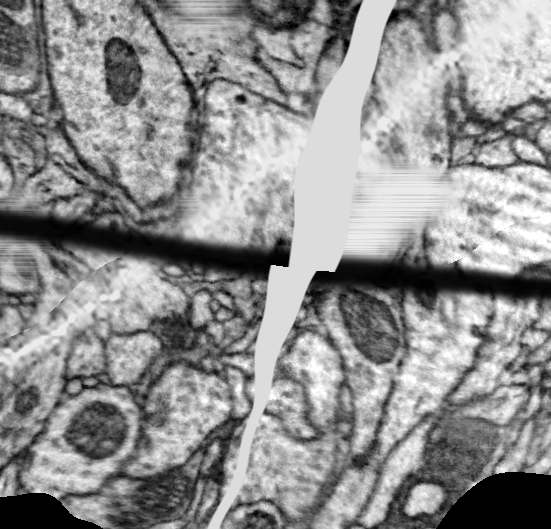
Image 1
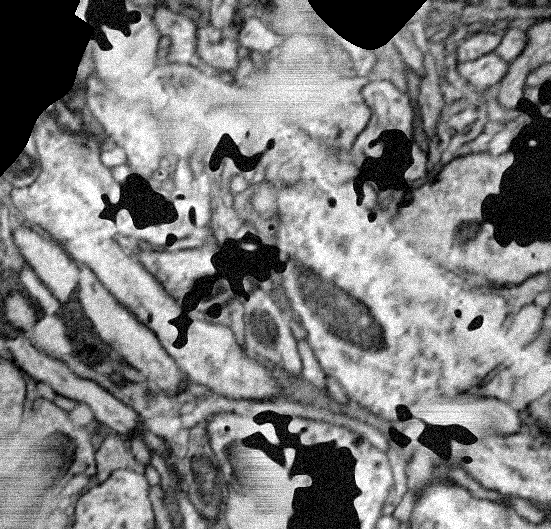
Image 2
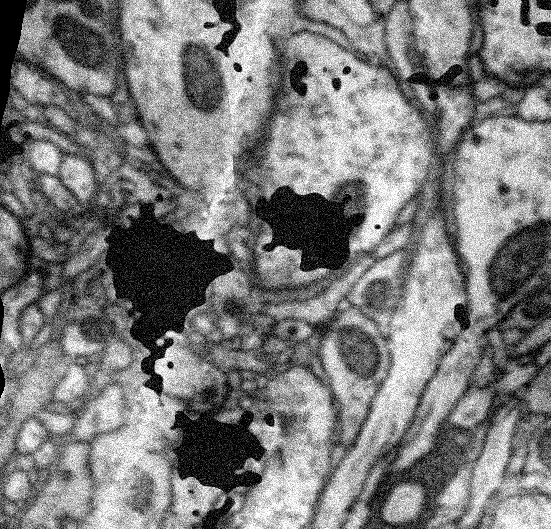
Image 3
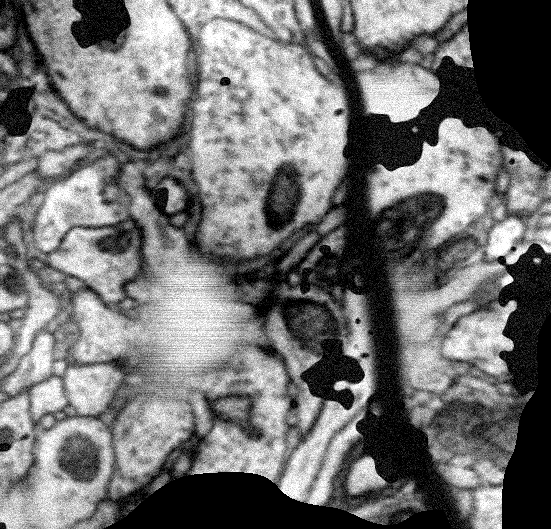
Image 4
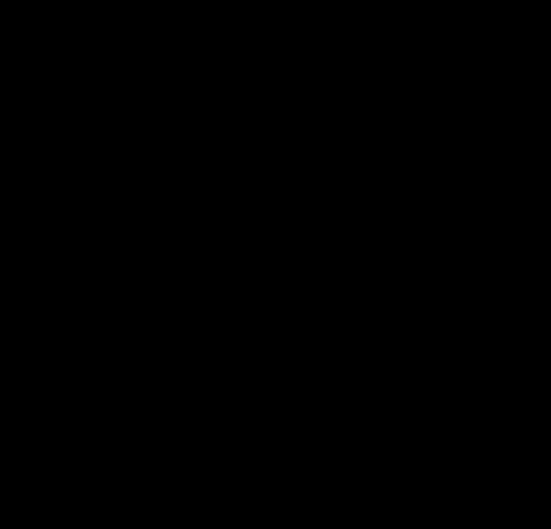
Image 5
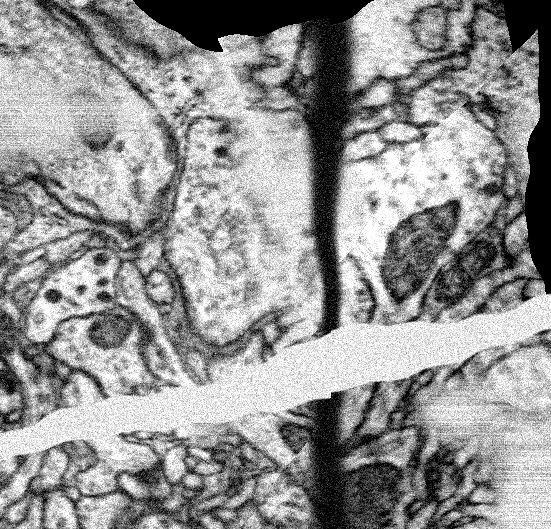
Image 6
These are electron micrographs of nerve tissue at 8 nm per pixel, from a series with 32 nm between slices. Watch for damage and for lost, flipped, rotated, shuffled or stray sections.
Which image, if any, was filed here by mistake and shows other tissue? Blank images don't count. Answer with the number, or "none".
none

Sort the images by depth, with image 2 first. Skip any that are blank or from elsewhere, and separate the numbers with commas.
2, 3, 4, 1, 6

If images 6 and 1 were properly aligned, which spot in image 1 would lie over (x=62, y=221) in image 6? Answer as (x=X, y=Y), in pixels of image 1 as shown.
(x=76, y=170)

